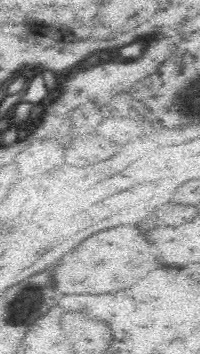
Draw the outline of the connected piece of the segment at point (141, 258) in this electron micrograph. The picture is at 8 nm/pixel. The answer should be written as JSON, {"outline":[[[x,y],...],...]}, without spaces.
{"outline":[[[125,225],[125,227],[113,227],[107,231],[101,231],[97,235],[91,235],[81,245],[73,247],[63,259],[55,263],[55,267],[49,267],[49,287],[63,293],[103,293],[125,287],[129,281],[141,277],[149,269],[157,269],[159,263],[151,257],[143,237],[137,229]]]}

